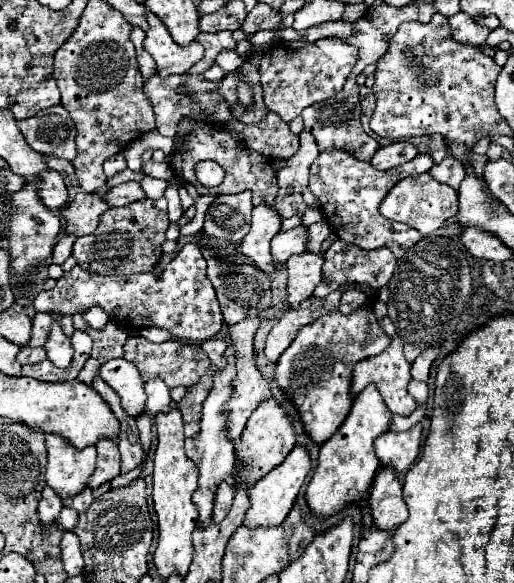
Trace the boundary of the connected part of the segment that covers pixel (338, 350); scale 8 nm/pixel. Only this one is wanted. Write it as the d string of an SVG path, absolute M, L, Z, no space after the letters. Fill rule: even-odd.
M363 306L351 314L327 314L303 326L291 346L281 354L275 380L297 406L307 434L317 444L323 444L323 440L335 432L351 408L353 366L363 358L381 354L389 344L391 336L379 328L373 308Z

